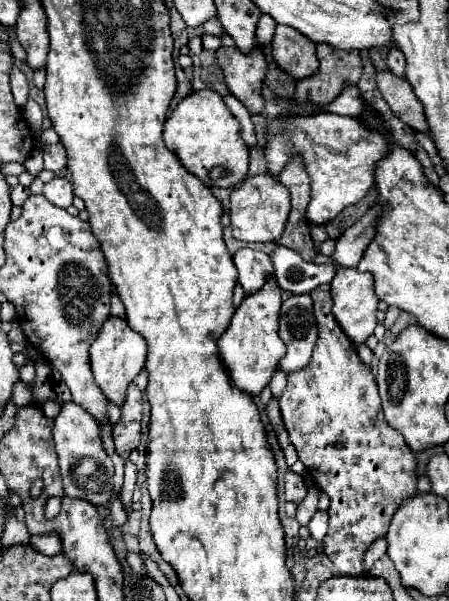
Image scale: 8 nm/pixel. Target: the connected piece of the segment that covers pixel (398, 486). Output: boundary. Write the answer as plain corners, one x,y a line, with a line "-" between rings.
328,285
316,287
312,293
314,315
318,323
318,341
312,359
306,367
288,373
288,383
280,395
280,411
290,435
292,445
298,449
298,459
306,465
310,473
320,473
322,479
314,479
316,485
330,497
330,527
322,541
326,557
334,563
342,575
362,575
364,573
364,553
370,543
386,535
392,515
400,503
416,495
416,455
404,441
404,437
384,421
378,389
370,367
366,367
352,341
340,329
338,321
332,317
332,295

